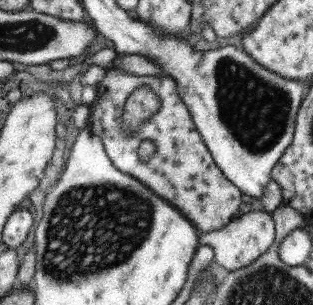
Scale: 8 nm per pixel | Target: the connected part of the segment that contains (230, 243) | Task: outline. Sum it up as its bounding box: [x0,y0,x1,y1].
[197,208,275,272]

